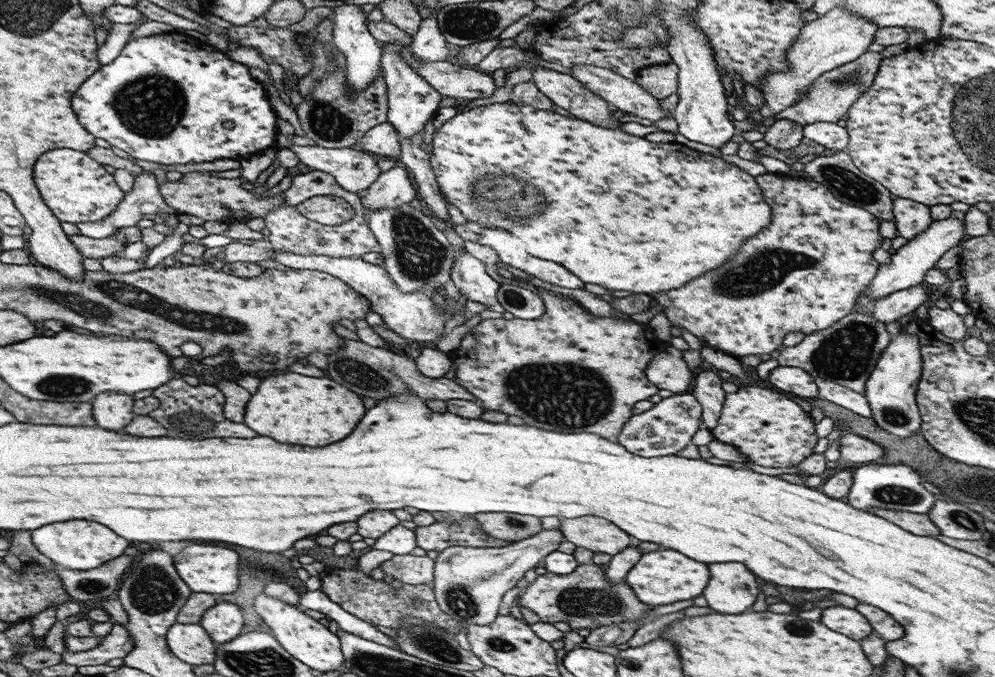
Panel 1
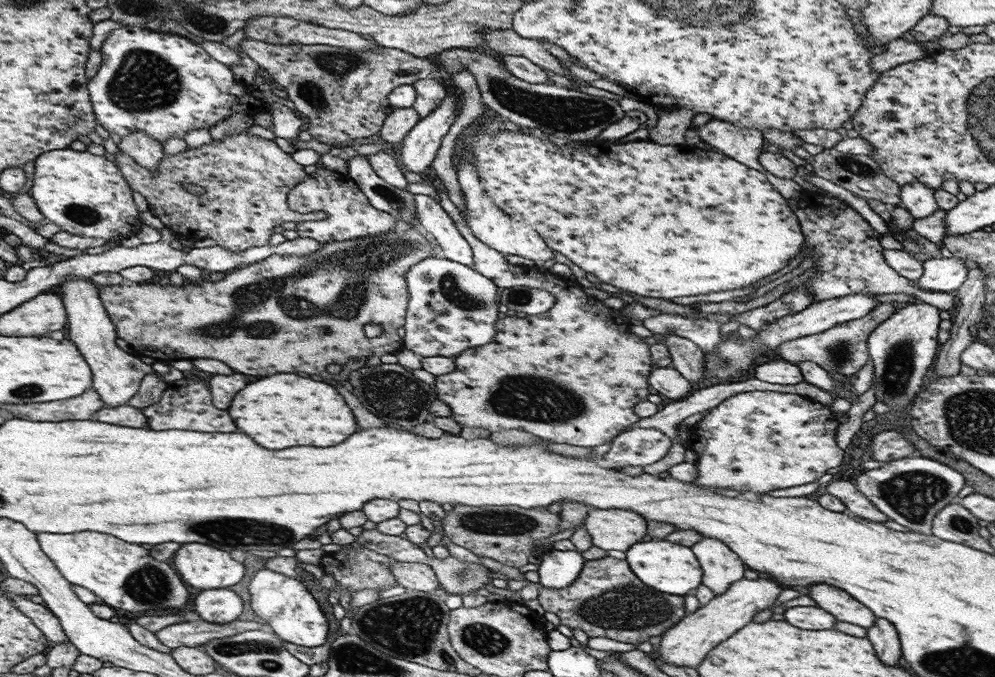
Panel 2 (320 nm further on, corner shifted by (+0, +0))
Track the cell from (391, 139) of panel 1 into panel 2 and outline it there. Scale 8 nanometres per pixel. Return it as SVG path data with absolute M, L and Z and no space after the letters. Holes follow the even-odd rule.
M413 106L394 109L379 131L381 141L399 146L420 119L419 112Z

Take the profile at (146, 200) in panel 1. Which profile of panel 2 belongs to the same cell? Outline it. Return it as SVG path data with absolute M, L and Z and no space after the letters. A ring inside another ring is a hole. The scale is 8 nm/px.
M138 129L130 132L128 136L124 136L122 142L118 144L118 148L129 154L140 166L149 171L153 171L165 155L163 144L154 138L150 138L146 131Z

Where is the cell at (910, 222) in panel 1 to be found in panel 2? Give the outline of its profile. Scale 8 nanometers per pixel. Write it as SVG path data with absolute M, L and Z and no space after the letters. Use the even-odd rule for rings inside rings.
M920 181L901 186L901 201L915 220L926 218L939 208L934 200L934 190Z

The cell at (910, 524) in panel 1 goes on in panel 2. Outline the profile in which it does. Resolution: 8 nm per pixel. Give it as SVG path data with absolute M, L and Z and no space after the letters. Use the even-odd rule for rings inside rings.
M846 480L828 482L828 484L822 485L819 490L819 493L831 494L839 498L848 510L852 510L852 512L854 512L856 516L860 516L860 518L866 518L866 520L877 523L889 520L889 518L883 512L880 512L880 509L876 508L854 484Z

